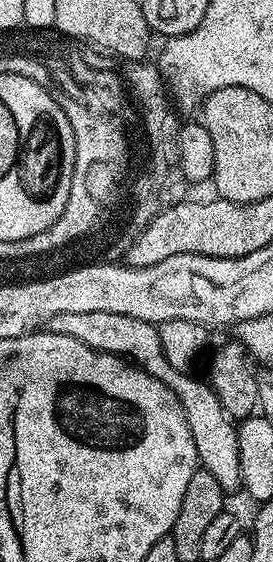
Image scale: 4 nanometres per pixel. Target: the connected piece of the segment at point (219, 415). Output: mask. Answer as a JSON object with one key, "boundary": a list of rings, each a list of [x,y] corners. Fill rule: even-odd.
{"boundary":[[[70,311],[50,317],[47,329],[51,333],[67,335],[97,353],[120,357],[162,381],[179,399],[179,407],[183,407],[183,415],[191,427],[191,439],[195,439],[200,468],[211,471],[226,494],[233,495],[236,489],[242,488],[239,435],[234,418],[229,416],[223,403],[219,403],[219,395],[215,395],[208,380],[201,378],[200,381],[197,375],[177,371],[171,363],[167,363],[167,355],[163,355],[163,345],[159,343],[157,326],[131,315],[114,315],[111,311]]]}

